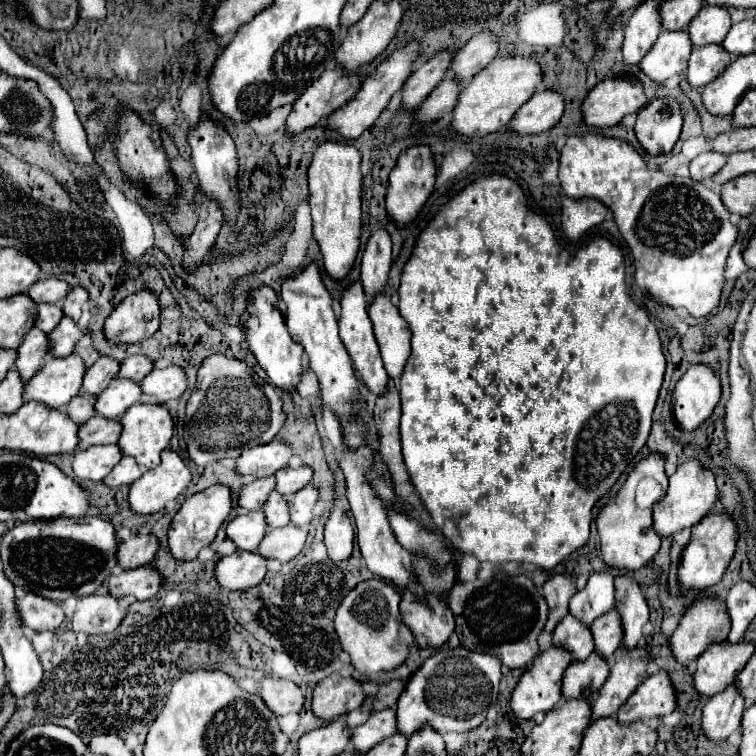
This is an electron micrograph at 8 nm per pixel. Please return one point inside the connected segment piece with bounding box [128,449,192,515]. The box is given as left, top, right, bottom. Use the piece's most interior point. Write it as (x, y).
(150, 493)

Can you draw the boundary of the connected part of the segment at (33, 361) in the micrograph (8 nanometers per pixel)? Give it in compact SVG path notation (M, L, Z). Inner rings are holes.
M32 327L16 351L18 351L16 369L20 377L28 381L36 373L36 367L40 367L40 363L48 355L48 335Z

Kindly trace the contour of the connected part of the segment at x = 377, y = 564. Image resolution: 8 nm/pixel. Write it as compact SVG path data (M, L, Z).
M342 449L342 471L346 475L346 497L350 501L352 507L352 515L356 519L356 537L358 537L358 547L360 553L368 565L368 569L380 577L386 579L394 585L398 585L400 589L408 589L412 591L416 597L422 597L426 593L426 589L420 585L420 581L416 579L416 573L412 569L412 553L406 551L404 547L400 547L400 543L396 543L396 537L392 535L392 529L388 525L388 517L384 511L384 503L380 503L374 497L372 487L368 485L368 481L364 479L364 467L368 467L368 451L360 451L360 455L348 455L348 451Z

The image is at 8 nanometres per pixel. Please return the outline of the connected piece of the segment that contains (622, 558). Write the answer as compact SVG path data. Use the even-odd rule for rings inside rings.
M648 455L648 459L642 459L634 467L626 479L626 485L616 493L616 505L606 505L600 511L596 519L600 535L600 557L608 567L636 571L654 559L660 549L660 537L656 531L652 531L652 507L662 499L666 487L668 477L664 473L664 459L660 459L660 455ZM658 487L660 493L654 493Z

